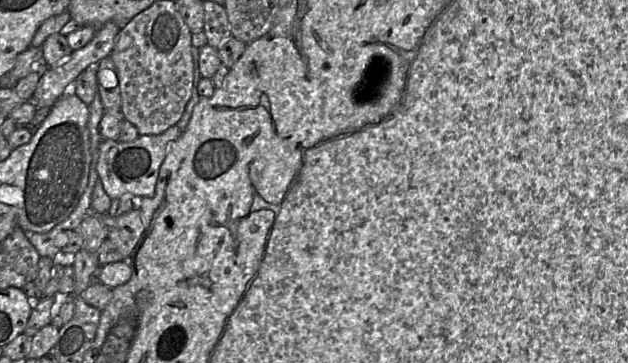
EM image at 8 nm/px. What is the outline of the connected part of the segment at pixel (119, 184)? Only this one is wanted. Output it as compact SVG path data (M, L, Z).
M174 125L159 135L139 135L132 142L103 140L100 144L97 172L108 196L111 199L131 198L137 200L153 197L159 169L168 148L182 133L183 131Z

